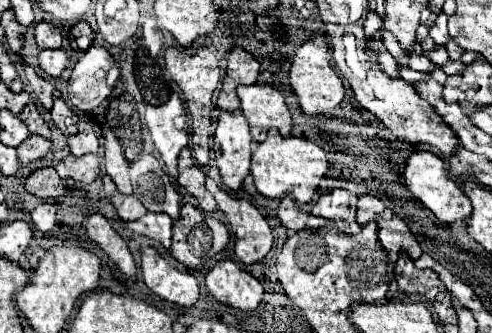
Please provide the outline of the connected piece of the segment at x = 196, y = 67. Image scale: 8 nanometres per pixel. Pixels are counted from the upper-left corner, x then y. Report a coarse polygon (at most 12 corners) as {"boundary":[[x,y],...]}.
{"boundary":[[208,47],[164,53],[200,141],[210,139],[220,67]]}

